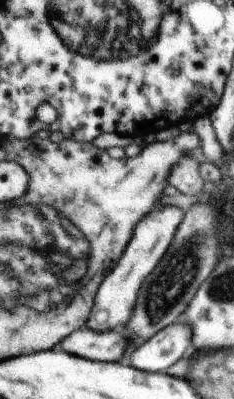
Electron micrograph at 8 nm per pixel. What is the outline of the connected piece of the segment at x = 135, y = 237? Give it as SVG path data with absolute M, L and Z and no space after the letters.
M164 205L139 220L132 232L132 240L129 240L132 244L128 244L128 252L124 252L124 256L119 256L120 264L116 264L116 272L110 272L110 276L104 280L104 286L99 287L100 294L95 296L94 306L84 326L96 332L122 328L132 312L140 282L147 274L150 274L156 262L160 260L160 256L164 254L164 250L172 242L174 232L182 217L180 208Z

